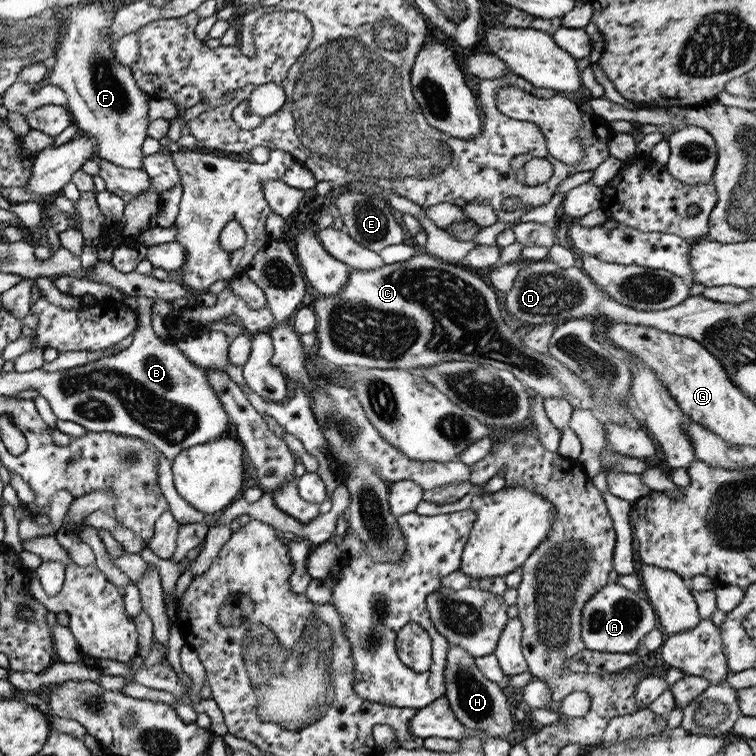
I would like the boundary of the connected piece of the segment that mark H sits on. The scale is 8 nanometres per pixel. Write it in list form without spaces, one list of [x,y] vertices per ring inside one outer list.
[[[458,648],[447,650],[445,657],[444,696],[454,717],[468,729],[479,729],[490,737],[505,738],[512,730],[512,715],[508,708],[509,691],[498,683],[487,680],[476,667],[474,658]]]

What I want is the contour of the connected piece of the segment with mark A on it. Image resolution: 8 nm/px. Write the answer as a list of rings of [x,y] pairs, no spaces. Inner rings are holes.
[[[608,582],[584,602],[580,623],[580,635],[585,649],[631,654],[637,650],[637,644],[640,644],[642,637],[657,626],[657,618],[652,606],[642,594],[635,594],[619,584]]]

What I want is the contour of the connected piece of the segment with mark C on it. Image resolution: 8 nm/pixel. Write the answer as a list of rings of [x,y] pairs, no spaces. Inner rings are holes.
[[[419,250],[419,253],[417,253],[416,255],[413,255],[411,258],[408,258],[407,260],[404,260],[403,262],[383,263],[381,266],[378,266],[377,268],[374,268],[371,270],[361,270],[361,269],[351,270],[351,272],[348,274],[348,277],[346,278],[346,281],[343,283],[343,286],[334,295],[319,295],[319,298],[317,298],[316,301],[314,302],[314,315],[316,319],[316,328],[315,328],[314,333],[316,334],[317,340],[319,341],[317,354],[319,357],[322,358],[323,361],[325,361],[326,363],[330,363],[331,365],[339,365],[340,367],[345,367],[345,368],[348,368],[349,366],[352,365],[353,367],[364,367],[364,368],[411,370],[411,369],[433,366],[434,364],[437,364],[438,362],[449,362],[452,360],[474,362],[474,363],[479,363],[480,365],[489,364],[489,366],[499,368],[499,370],[509,371],[517,380],[519,380],[519,382],[524,386],[524,388],[529,391],[531,396],[538,394],[539,396],[542,396],[543,399],[551,398],[551,397],[564,398],[572,406],[573,409],[594,408],[595,400],[593,398],[593,395],[589,391],[589,388],[587,387],[585,380],[582,380],[581,378],[577,377],[576,374],[573,374],[561,361],[558,361],[556,358],[553,358],[548,352],[538,353],[537,351],[534,351],[533,349],[530,349],[529,347],[526,347],[523,344],[523,341],[521,340],[521,338],[519,338],[516,335],[516,332],[511,330],[511,328],[509,328],[509,326],[507,326],[507,324],[503,322],[503,318],[501,318],[501,312],[499,312],[499,306],[497,306],[497,298],[495,297],[494,288],[492,288],[489,285],[489,283],[486,281],[485,278],[475,277],[475,274],[473,274],[470,270],[463,268],[461,265],[454,265],[453,263],[443,262],[441,259],[433,258],[429,253],[423,253],[420,250]]]

